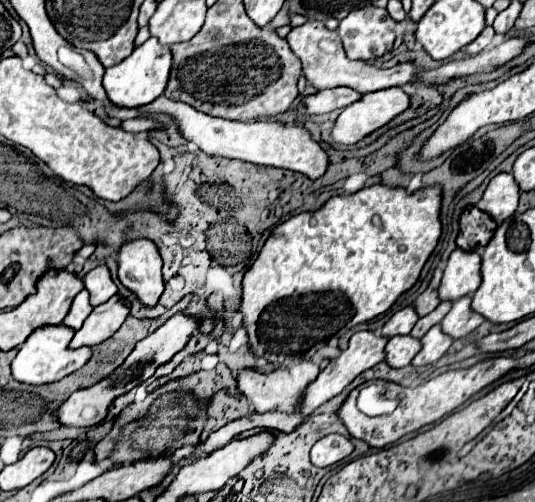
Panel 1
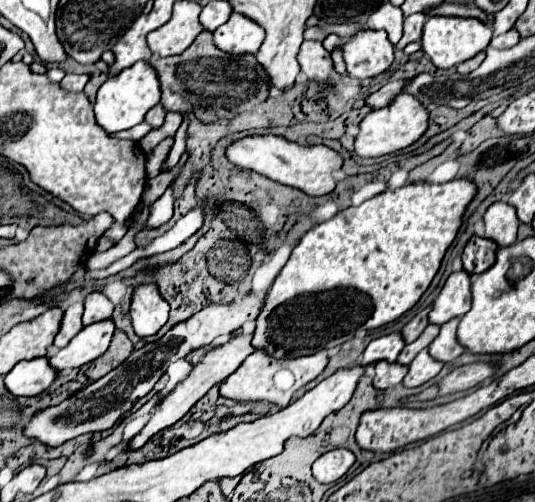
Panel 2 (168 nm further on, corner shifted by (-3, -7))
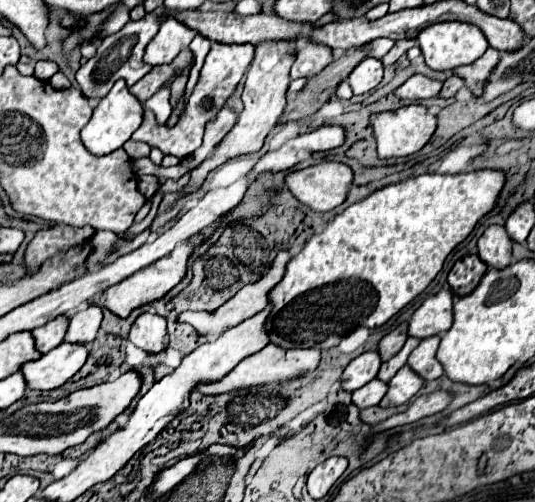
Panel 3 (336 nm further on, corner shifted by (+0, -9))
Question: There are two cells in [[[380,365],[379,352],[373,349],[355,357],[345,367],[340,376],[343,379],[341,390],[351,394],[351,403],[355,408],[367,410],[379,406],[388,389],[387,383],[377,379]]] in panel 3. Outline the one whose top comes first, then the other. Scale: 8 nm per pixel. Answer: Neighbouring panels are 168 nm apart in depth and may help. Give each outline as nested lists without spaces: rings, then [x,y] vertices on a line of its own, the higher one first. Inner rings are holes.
[[[376,349],[368,350],[359,357],[355,357],[347,364],[345,371],[340,376],[343,379],[341,390],[353,394],[356,389],[363,388],[363,385],[377,378],[380,365],[382,362]]]
[[[377,378],[372,379],[372,381],[363,385],[363,388],[356,389],[351,394],[351,403],[355,405],[355,408],[360,410],[379,406],[379,401],[383,399],[387,389],[387,383]]]

